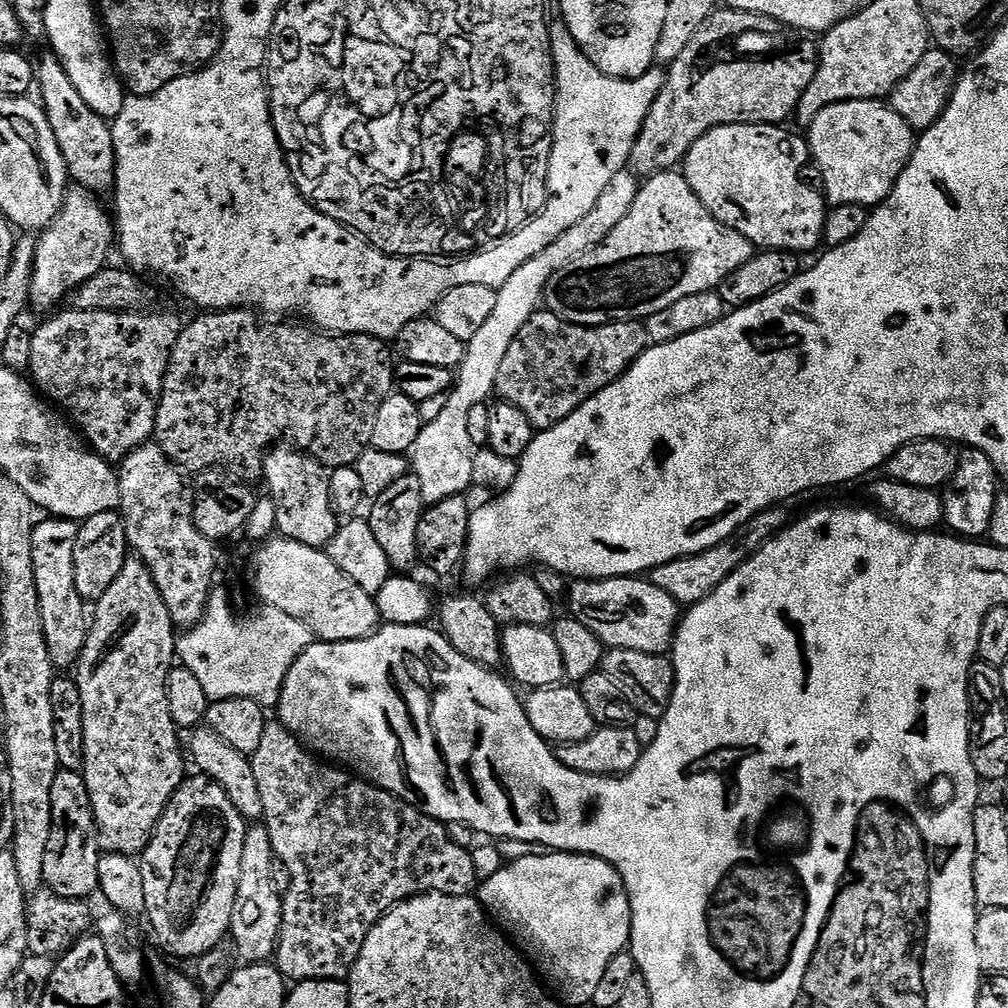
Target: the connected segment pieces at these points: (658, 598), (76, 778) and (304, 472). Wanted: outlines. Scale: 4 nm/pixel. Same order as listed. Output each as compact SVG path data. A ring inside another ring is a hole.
M611 576L605 580L577 579L568 589L566 604L569 604L571 615L582 622L608 648L625 648L642 650L646 654L664 654L671 649L676 638L676 630L682 619L682 606L666 590L658 590L651 579L640 576Z
M63 770L57 774L54 778L54 790L50 790L50 802L52 829L50 843L46 845L46 862L42 866L44 884L57 896L87 901L88 896L97 895L100 886L98 862L102 855L102 845L83 775Z
M273 446L265 452L262 480L268 483L267 499L272 500L276 507L276 532L279 535L287 540L302 542L302 546L327 549L338 527L338 514L332 508L328 477L329 473L323 464L295 446Z

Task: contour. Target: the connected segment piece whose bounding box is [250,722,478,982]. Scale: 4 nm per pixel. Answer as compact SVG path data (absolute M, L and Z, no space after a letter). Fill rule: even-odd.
M279 722L265 723L262 730L262 742L258 750L250 753L254 766L254 778L258 782L258 791L262 793L262 808L264 814L262 823L268 828L272 849L276 851L276 859L284 864L284 871L290 883L283 889L282 926L280 927L280 941L276 944L274 957L275 967L279 968L281 976L288 982L302 980L344 980L352 971L356 960L362 954L362 942L366 942L366 934L381 920L395 904L408 900L411 896L420 896L423 892L441 892L447 896L472 896L478 881L474 874L472 853L467 848L458 846L448 837L447 827L441 821L420 811L414 804L407 804L399 800L392 792L385 788L378 788L375 784L337 766L332 762L325 762L319 755L313 754L302 743L299 736Z

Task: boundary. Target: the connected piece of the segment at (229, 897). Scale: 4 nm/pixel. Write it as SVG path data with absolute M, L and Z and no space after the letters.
M203 774L189 775L170 798L150 842L138 863L146 889L146 920L152 923L160 944L176 956L198 958L206 950L214 950L229 935L234 914L234 898L238 894L238 878L242 874L242 846L249 825L243 814L234 810L234 802L218 781Z

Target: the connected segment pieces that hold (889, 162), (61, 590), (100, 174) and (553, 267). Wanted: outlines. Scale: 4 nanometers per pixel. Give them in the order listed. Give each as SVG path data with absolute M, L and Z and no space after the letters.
M883 99L851 100L826 106L806 128L811 159L816 160L829 205L883 204L916 146L914 129Z
M44 518L32 532L34 546L34 578L38 582L38 610L42 614L42 630L46 634L46 646L50 650L53 665L60 670L68 670L79 661L90 627L90 612L86 602L74 586L74 546L80 533L80 524L75 520Z
M45 52L40 64L38 60L35 65L34 84L38 92L40 88L38 100L50 122L50 130L54 130L54 138L58 138L58 150L62 150L71 183L77 189L93 194L111 193L116 187L116 155L111 123L86 106L82 94L78 94L74 82L70 82L70 74L66 74L55 52Z
M625 170L614 174L610 178L606 190L594 202L593 208L584 215L579 222L574 222L566 234L561 234L542 250L542 254L534 254L530 262L525 262L523 266L518 266L510 278L500 288L496 289L496 301L494 310L490 313L490 318L486 318L478 334L474 338L467 340L464 346L464 357L460 367L455 369L454 383L448 392L448 399L443 411L439 412L429 424L424 425L424 429L418 434L410 453L410 472L418 478L418 483L422 485L422 498L425 505L437 504L442 498L459 496L467 493L473 487L474 478L474 458L477 448L474 442L470 442L470 433L467 421L470 409L473 406L485 403L496 390L496 379L498 378L498 366L502 366L503 359L506 358L506 350L510 350L510 342L526 326L526 322L538 311L544 295L546 282L559 268L566 266L566 262L574 262L582 254L586 254L594 246L598 246L630 214L630 206L634 206L634 198L638 194L641 181L635 172Z

